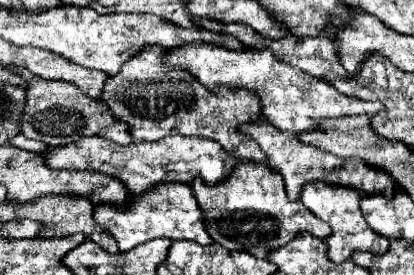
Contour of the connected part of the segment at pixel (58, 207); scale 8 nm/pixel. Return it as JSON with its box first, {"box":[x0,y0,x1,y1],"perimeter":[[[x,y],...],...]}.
{"box":[26,196,118,254],"perimeter":[[[40,196],[40,200],[28,202],[26,204],[30,210],[36,210],[36,220],[42,224],[40,230],[40,238],[60,238],[60,236],[72,236],[76,232],[82,232],[88,240],[100,244],[106,252],[114,254],[118,252],[116,240],[112,236],[108,236],[92,218],[94,214],[94,206],[88,198],[84,196]]]}

